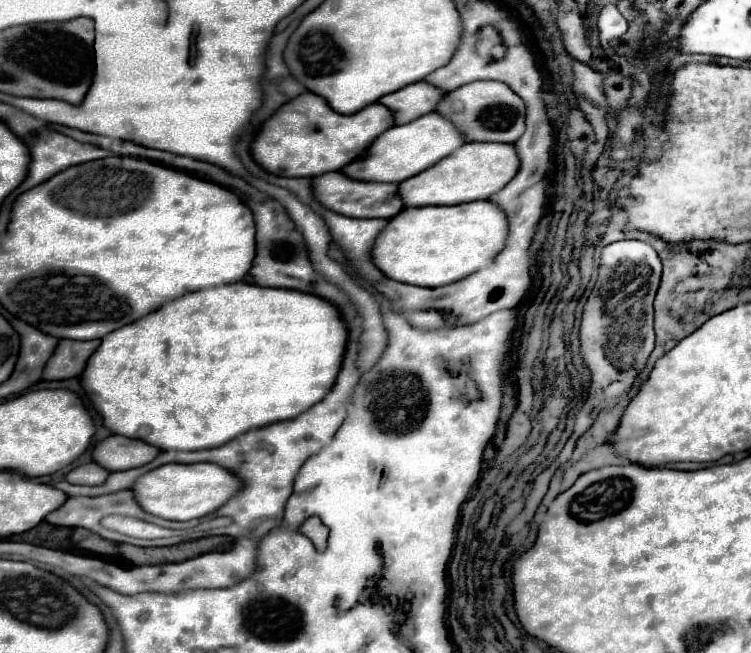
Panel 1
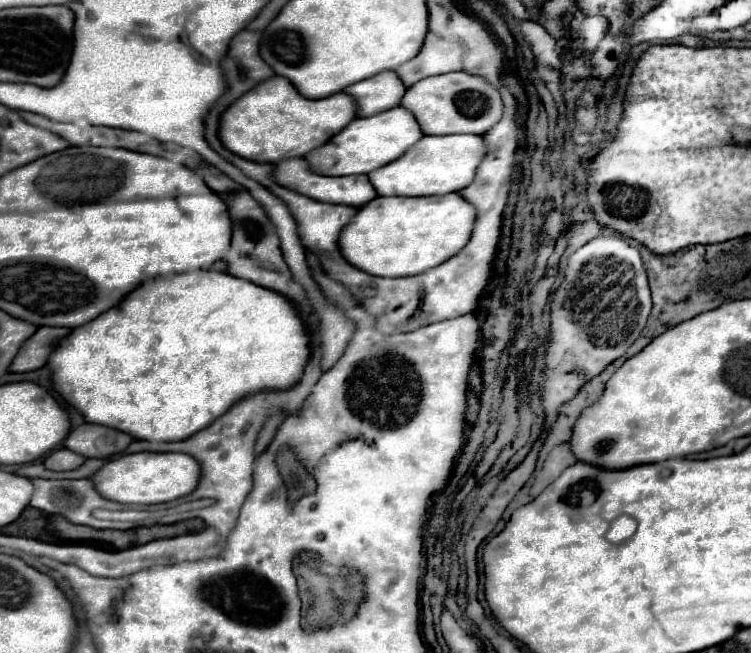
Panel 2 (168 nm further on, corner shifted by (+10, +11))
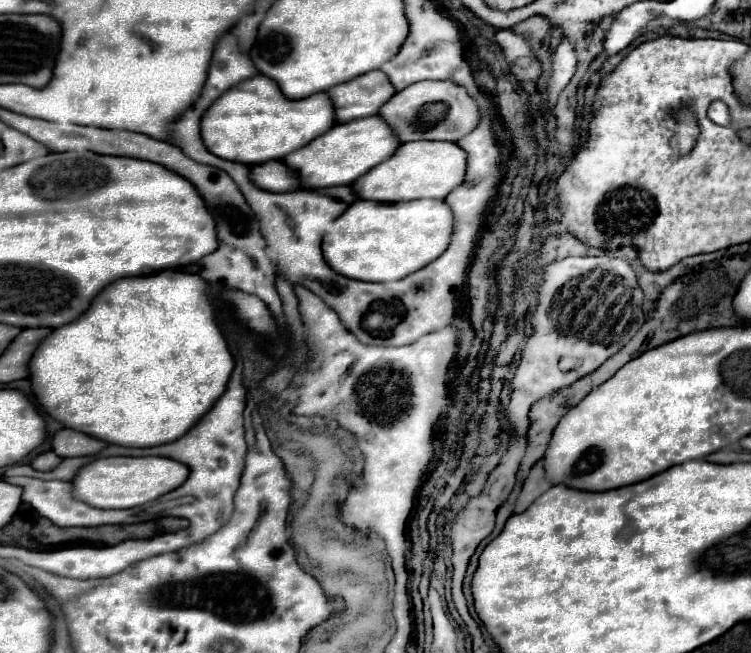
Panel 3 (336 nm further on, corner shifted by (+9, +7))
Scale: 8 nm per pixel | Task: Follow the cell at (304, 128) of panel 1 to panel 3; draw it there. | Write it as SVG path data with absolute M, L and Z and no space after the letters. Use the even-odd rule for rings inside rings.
M257 75L223 93L207 109L201 121L201 137L213 155L243 165L255 165L271 159L285 159L289 153L327 133L333 125L335 113L327 93L293 101L279 91L273 79Z

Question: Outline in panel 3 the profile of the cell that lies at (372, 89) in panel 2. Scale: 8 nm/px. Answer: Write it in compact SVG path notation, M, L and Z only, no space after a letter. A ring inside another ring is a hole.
M369 71L349 83L331 87L327 93L335 105L337 123L349 123L353 119L377 115L379 107L395 95L395 87L383 71Z

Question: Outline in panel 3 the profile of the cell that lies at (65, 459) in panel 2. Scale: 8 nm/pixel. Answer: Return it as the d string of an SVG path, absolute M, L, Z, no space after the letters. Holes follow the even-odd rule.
M47 451L47 453L41 453L37 455L33 461L31 461L31 467L37 469L37 471L51 471L55 469L63 459L59 455L55 455L53 451Z

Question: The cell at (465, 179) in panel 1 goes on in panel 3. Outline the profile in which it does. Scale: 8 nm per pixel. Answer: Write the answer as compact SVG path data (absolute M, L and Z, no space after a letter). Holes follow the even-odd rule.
M427 141L427 143L403 143L395 155L379 167L373 167L367 175L353 183L353 191L359 199L373 199L383 203L413 201L413 199L443 199L457 189L467 171L467 153L457 143Z

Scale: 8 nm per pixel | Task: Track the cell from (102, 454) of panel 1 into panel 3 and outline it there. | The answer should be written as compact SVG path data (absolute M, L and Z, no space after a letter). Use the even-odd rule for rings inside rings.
M61 429L53 435L53 451L59 457L85 457L85 455L97 455L107 447L107 443L75 431L75 429Z

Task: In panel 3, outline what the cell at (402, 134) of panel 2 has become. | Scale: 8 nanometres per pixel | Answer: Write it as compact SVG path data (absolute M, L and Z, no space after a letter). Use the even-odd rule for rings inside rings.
M375 115L349 123L337 123L333 129L329 129L303 149L287 155L283 161L293 171L299 171L297 175L303 187L325 189L355 183L359 175L365 175L367 171L371 171L371 167L383 163L383 159L389 159L399 149L399 145L401 141L395 131L387 125L385 119Z

